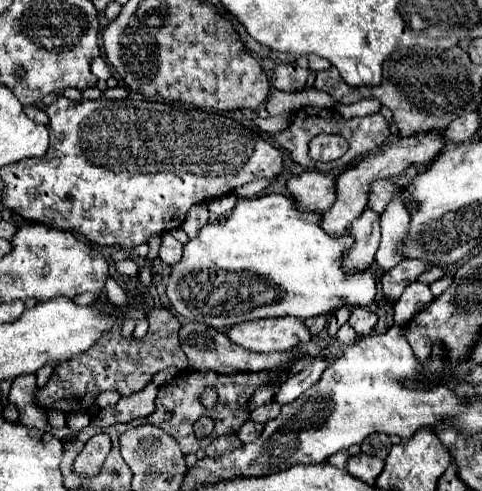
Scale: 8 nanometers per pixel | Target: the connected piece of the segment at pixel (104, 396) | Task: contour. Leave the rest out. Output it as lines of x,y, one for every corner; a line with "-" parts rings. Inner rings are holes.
106,391
106,393
100,393
100,395
98,395
96,403
98,403
98,407
104,409
104,407
112,407
112,405
116,405
118,399
120,399
120,395
118,395
116,391

